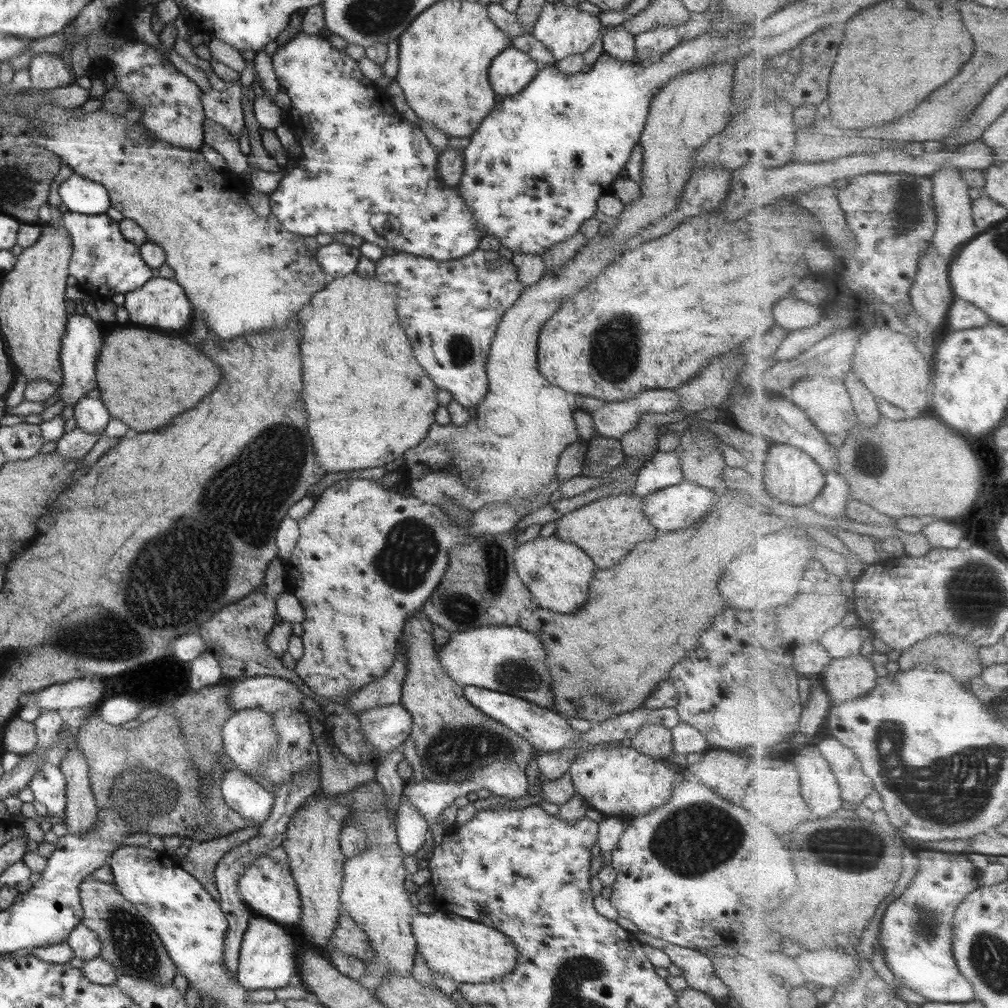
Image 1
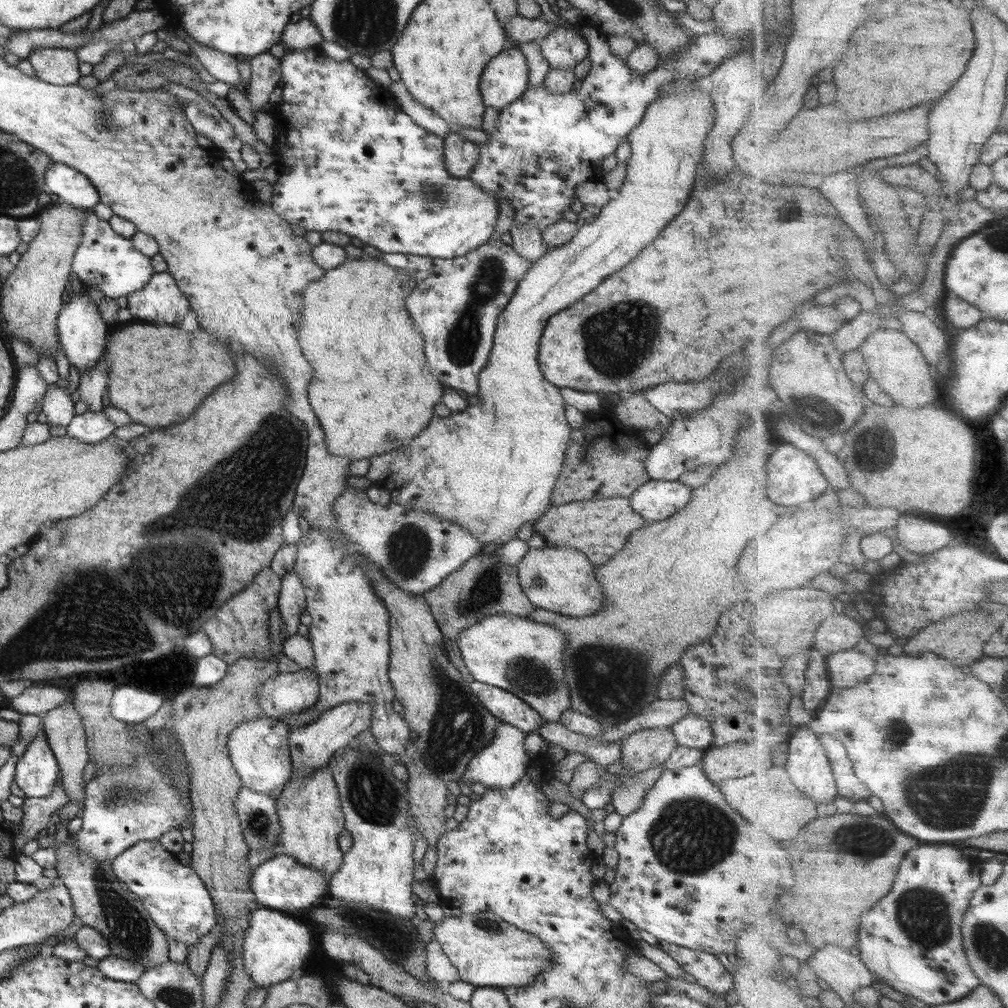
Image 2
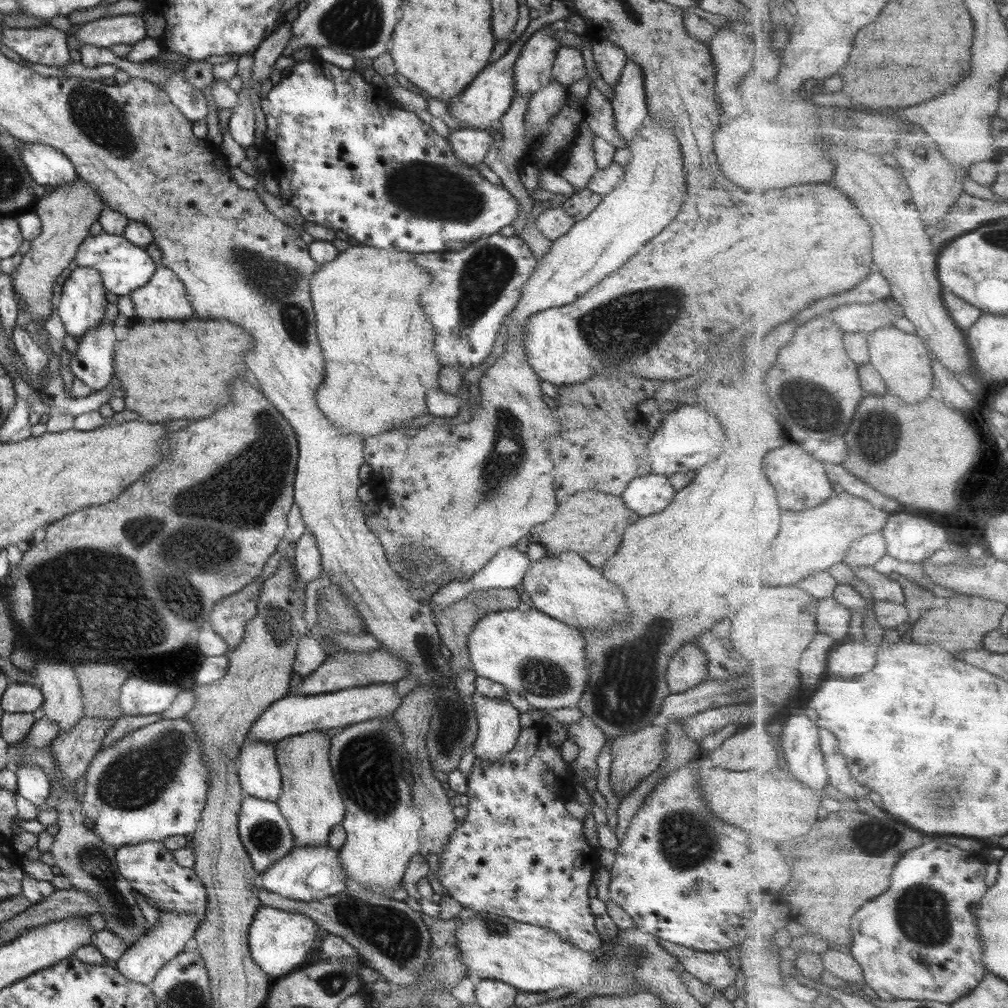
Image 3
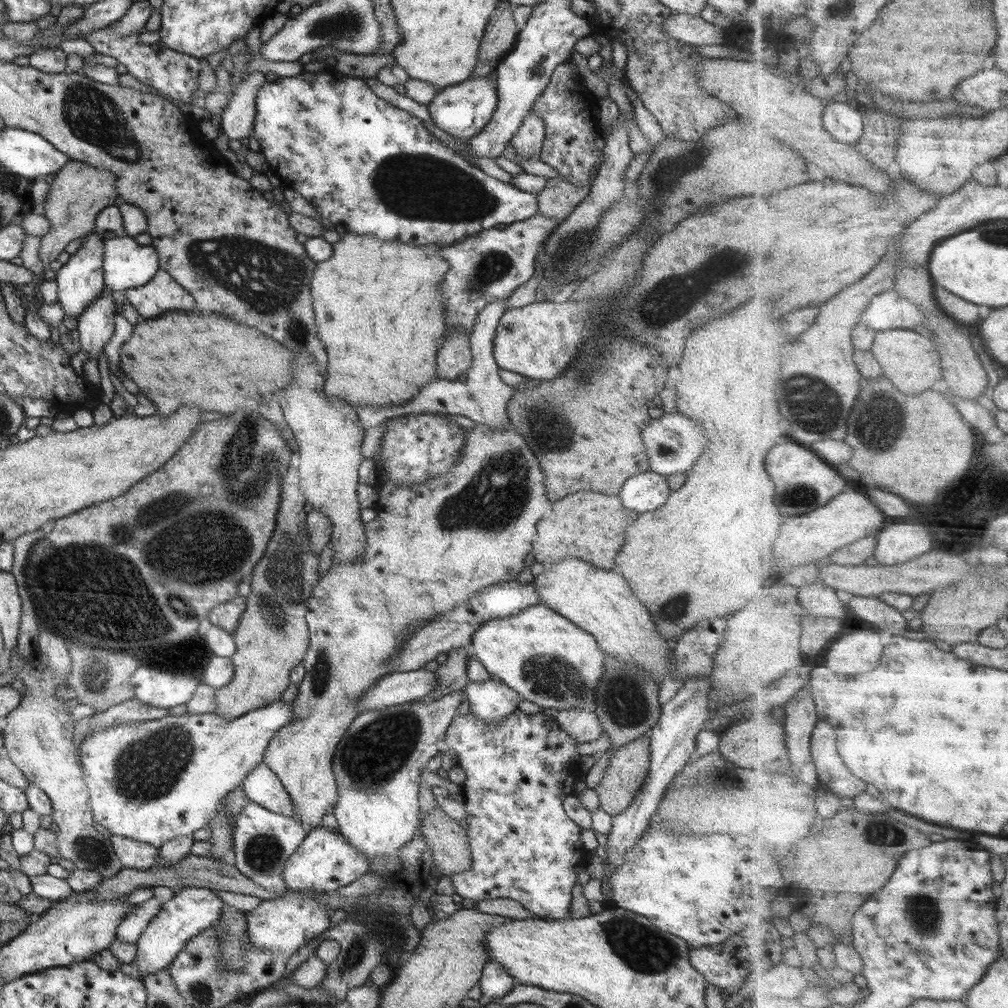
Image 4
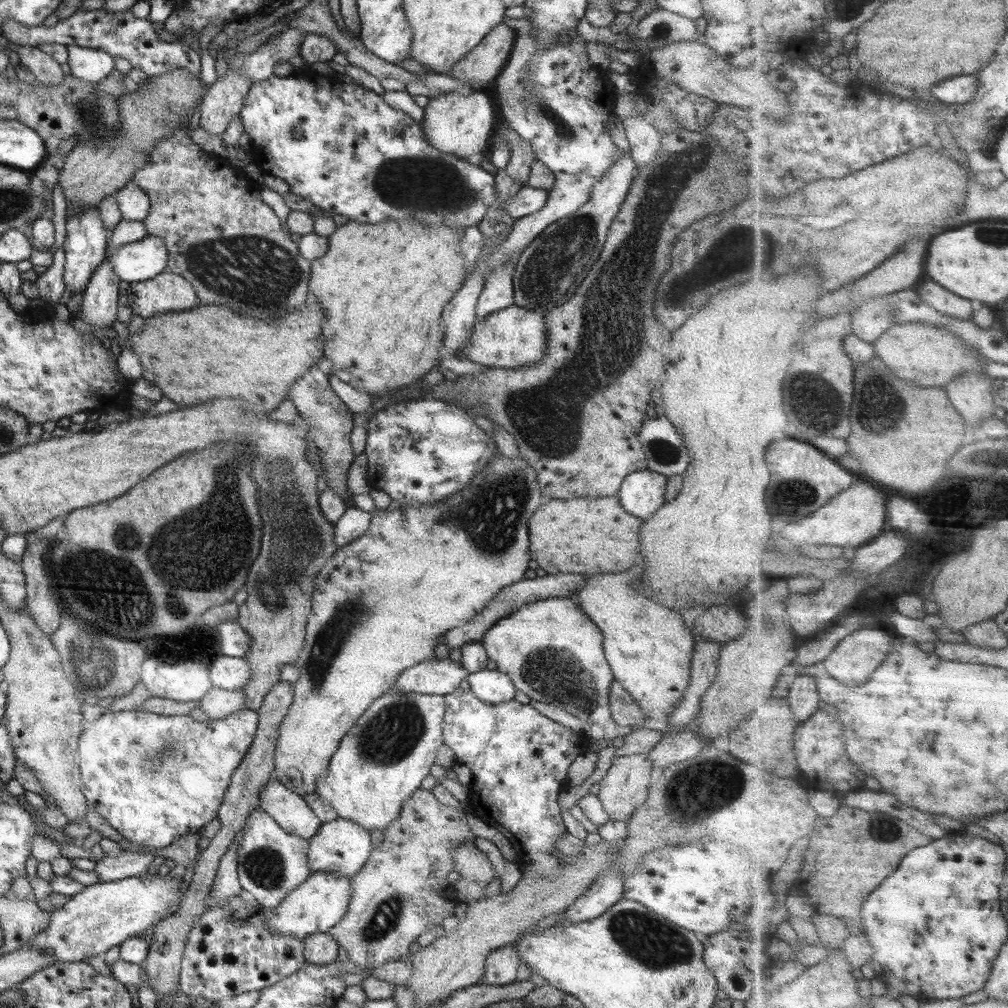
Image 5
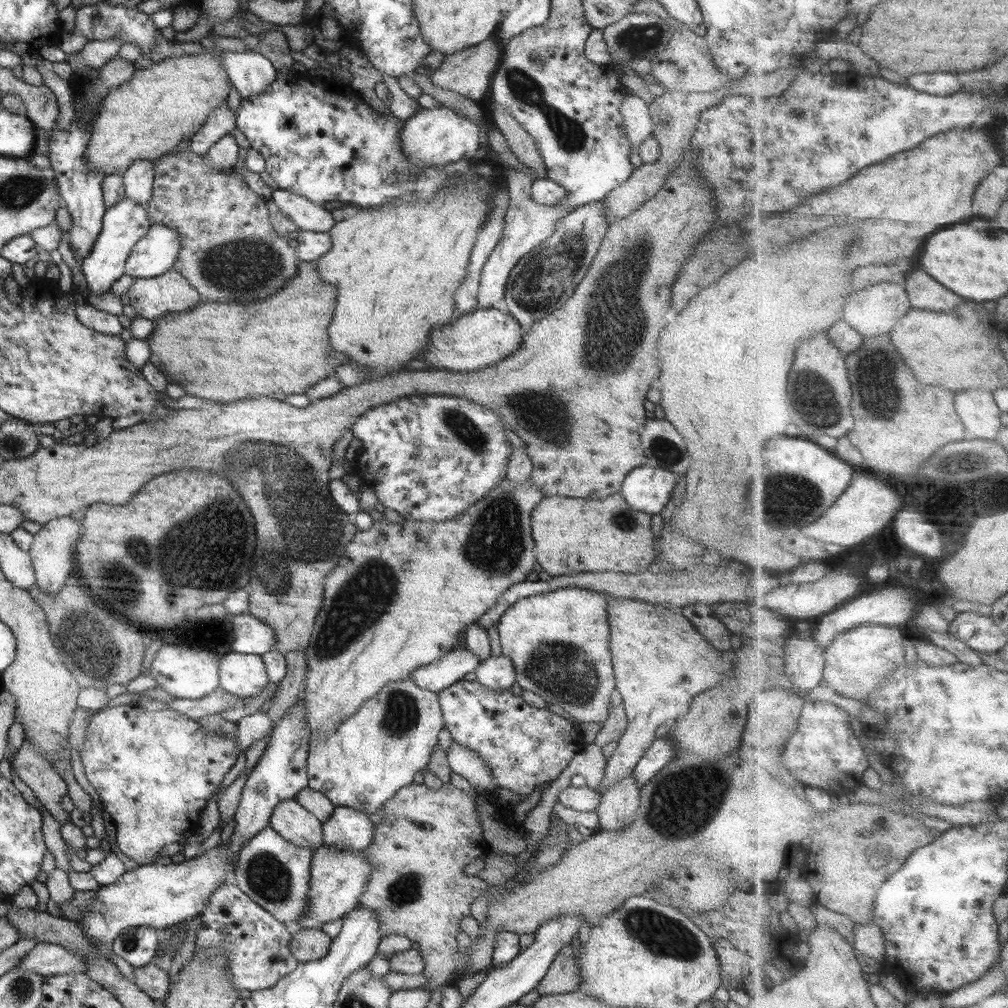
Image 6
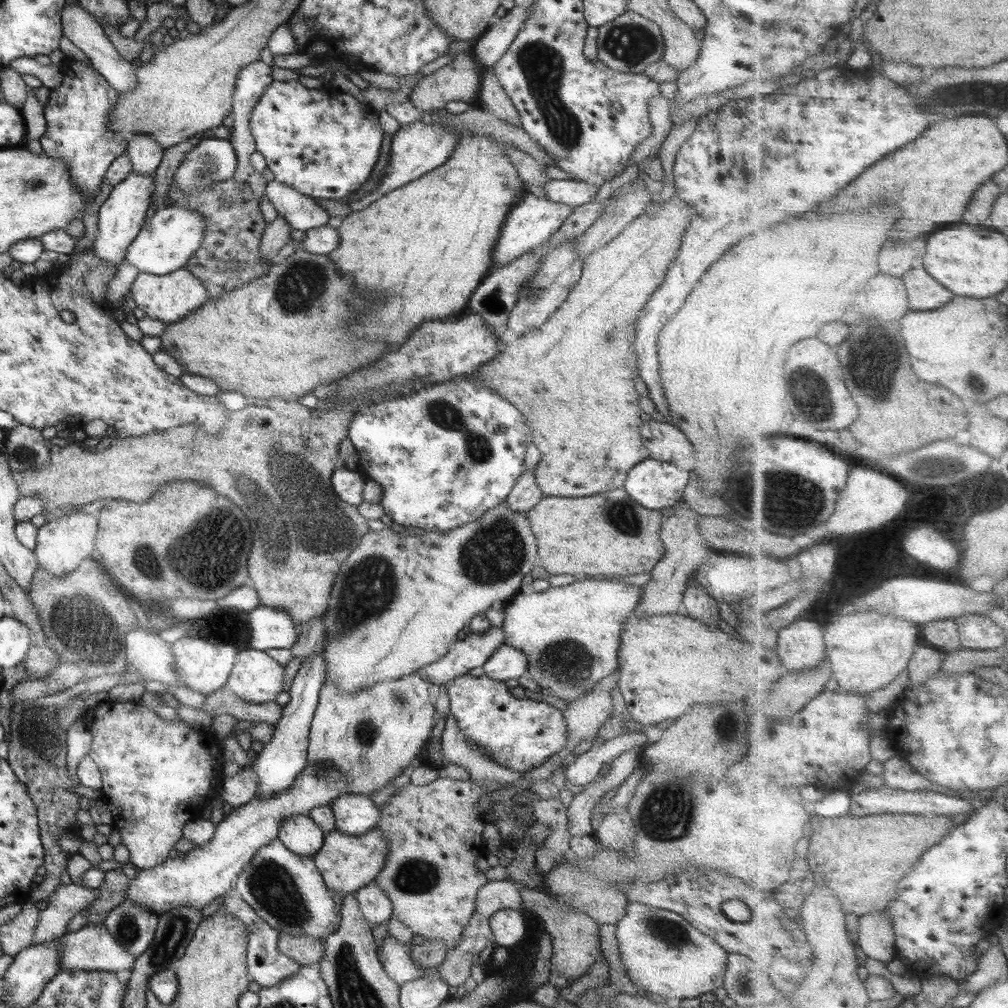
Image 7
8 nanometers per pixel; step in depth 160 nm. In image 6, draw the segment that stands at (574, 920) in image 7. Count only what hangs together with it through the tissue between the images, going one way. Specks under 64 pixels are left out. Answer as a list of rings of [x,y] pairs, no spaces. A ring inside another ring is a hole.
[[[578,936],[572,944],[562,949],[554,958],[550,969],[538,984],[538,994],[572,993],[580,988],[579,968],[576,966],[576,948],[572,945],[579,942]]]

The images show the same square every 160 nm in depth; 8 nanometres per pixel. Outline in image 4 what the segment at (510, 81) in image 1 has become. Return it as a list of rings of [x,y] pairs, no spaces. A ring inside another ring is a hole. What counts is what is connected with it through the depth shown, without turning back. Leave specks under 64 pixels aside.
[[[494,74],[480,76],[478,78],[468,78],[456,86],[444,88],[439,91],[436,97],[427,104],[431,120],[440,130],[444,130],[464,142],[476,136],[489,122],[497,107],[496,82]]]

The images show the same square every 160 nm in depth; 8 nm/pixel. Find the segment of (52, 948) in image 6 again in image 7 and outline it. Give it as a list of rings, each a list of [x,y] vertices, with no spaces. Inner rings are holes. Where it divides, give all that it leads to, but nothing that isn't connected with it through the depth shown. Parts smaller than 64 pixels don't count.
[[[100,924],[89,925],[82,930],[68,933],[66,932],[62,938],[58,939],[58,960],[60,960],[61,969],[66,970],[99,970],[104,972],[118,973],[120,970],[132,970],[135,958],[130,956],[128,952],[124,952],[124,948],[117,944],[113,934]]]

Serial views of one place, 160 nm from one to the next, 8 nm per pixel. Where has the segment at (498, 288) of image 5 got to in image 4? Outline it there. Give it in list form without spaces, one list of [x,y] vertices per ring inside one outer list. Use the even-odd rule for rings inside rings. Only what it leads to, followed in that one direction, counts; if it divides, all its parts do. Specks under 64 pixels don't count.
[[[508,298],[496,299],[489,302],[481,311],[478,311],[472,330],[469,332],[471,355],[473,356],[470,368],[466,370],[466,381],[451,381],[445,378],[436,378],[425,384],[420,392],[406,402],[387,407],[356,407],[358,418],[365,432],[373,426],[383,424],[389,418],[408,416],[409,414],[438,413],[443,415],[460,414],[477,424],[489,426],[490,429],[504,429],[509,424],[506,412],[506,403],[514,394],[514,386],[510,386],[498,375],[499,366],[493,355],[493,340],[496,327],[501,316],[507,310]]]

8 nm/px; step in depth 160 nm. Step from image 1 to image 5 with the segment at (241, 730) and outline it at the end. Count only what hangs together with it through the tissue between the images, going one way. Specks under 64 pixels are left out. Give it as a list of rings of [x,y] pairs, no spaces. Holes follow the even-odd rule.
[[[271,778],[259,793],[260,808],[288,834],[310,840],[321,827],[321,820],[307,802],[276,778]]]

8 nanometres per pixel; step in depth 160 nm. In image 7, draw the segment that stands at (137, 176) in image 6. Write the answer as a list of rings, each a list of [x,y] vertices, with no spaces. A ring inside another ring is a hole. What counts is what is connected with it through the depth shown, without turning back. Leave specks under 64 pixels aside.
[[[138,133],[128,144],[126,153],[130,157],[134,171],[152,175],[161,163],[163,146],[149,134]]]

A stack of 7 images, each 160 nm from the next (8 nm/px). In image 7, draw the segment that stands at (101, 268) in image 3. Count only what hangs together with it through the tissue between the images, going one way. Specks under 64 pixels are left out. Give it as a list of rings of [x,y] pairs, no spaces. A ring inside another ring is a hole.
[[[165,205],[157,209],[152,218],[146,220],[140,234],[126,249],[128,259],[140,273],[164,276],[184,268],[194,253],[201,247],[206,231],[202,213],[180,205]]]

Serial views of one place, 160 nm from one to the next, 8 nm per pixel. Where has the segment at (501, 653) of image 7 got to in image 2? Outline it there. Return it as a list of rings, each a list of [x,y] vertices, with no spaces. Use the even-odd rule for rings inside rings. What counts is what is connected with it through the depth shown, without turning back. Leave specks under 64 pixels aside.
[[[500,721],[495,728],[494,736],[491,738],[490,744],[485,746],[482,750],[479,750],[470,759],[470,762],[467,764],[468,767],[466,772],[457,781],[458,786],[460,781],[464,781],[469,786],[471,786],[471,783],[473,782],[480,782],[480,784],[483,784],[486,788],[490,789],[492,787],[497,789],[510,788],[515,782],[518,782],[518,779],[521,776],[524,776],[527,773],[527,770],[532,764],[531,758],[524,749],[524,739],[526,736],[527,734],[517,726]]]

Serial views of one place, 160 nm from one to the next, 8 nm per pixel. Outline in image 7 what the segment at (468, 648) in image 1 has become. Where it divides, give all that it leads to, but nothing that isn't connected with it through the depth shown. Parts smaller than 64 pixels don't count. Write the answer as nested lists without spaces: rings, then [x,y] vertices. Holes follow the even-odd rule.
[[[583,576],[570,586],[548,588],[544,592],[518,592],[510,603],[503,605],[505,643],[521,650],[528,659],[528,676],[550,695],[567,702],[589,693],[598,681],[612,674],[619,666],[619,648],[625,620],[634,612],[642,598],[643,588],[606,580],[603,577]]]

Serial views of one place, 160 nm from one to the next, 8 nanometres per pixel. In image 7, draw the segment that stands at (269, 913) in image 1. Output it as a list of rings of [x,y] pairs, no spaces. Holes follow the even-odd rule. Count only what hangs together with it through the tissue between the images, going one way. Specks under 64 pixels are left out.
[[[340,795],[330,805],[337,830],[349,835],[366,834],[374,830],[381,819],[381,809],[368,795]]]

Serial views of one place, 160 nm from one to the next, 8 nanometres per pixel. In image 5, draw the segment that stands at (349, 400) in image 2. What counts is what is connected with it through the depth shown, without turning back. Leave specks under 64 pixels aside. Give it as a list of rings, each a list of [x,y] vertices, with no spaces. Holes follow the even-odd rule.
[[[406,219],[403,221],[385,220],[378,224],[348,221],[344,226],[340,226],[334,232],[327,236],[329,247],[326,254],[319,259],[311,261],[311,273],[309,278],[308,290],[310,294],[322,305],[326,312],[326,324],[322,324],[325,358],[332,362],[330,373],[350,384],[358,390],[367,392],[370,396],[381,396],[381,393],[388,393],[393,389],[406,388],[413,384],[416,379],[422,377],[428,372],[435,370],[439,366],[440,350],[443,347],[444,325],[442,320],[442,311],[453,294],[462,286],[467,276],[466,269],[469,267],[465,256],[459,254],[461,250],[461,240],[465,230],[454,230],[448,223],[442,221],[438,226],[428,226],[424,221],[415,221]]]

